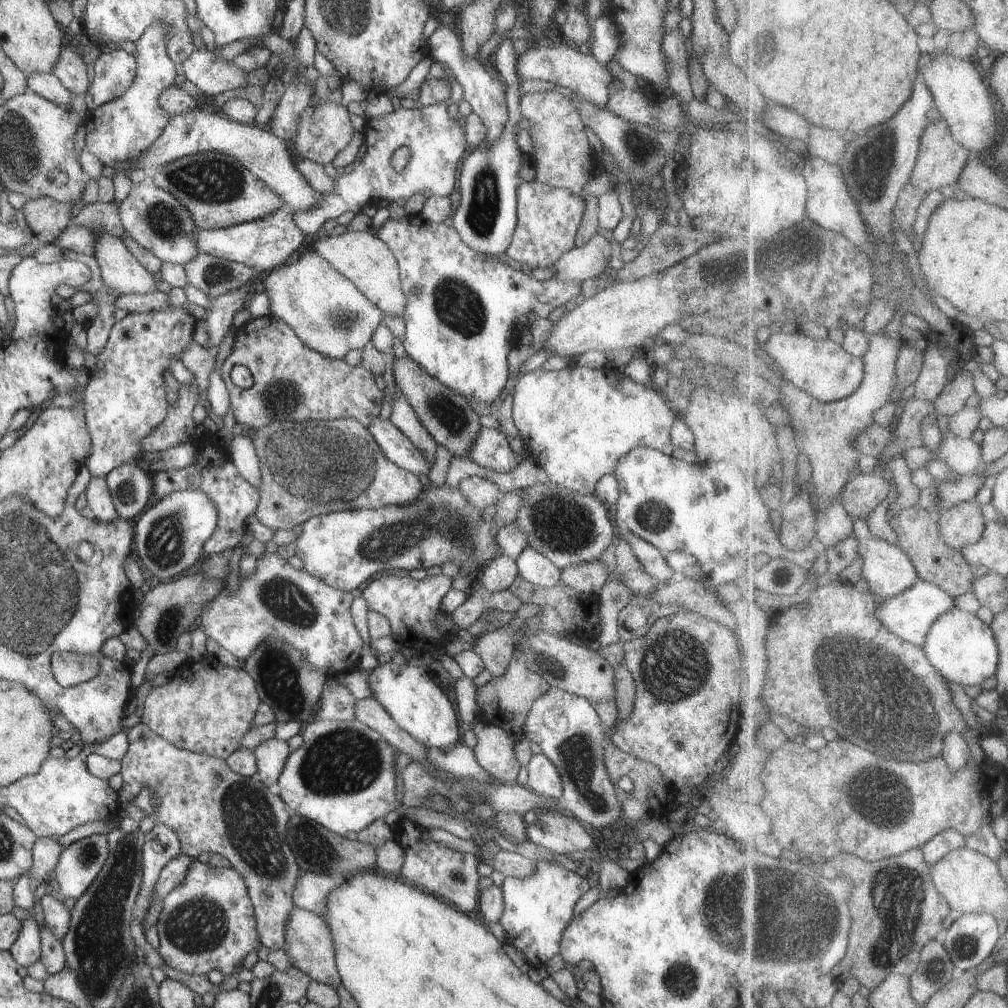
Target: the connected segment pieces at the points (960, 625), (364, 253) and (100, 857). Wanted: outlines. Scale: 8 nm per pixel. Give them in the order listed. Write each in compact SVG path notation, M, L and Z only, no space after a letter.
M960 607L951 608L932 625L924 650L950 682L964 686L984 684L990 676L998 674L1001 665L1000 645L993 626Z
M346 231L339 236L322 234L322 238L314 244L314 250L342 276L350 279L383 313L402 318L406 304L401 287L402 272L389 246L375 232Z
M90 835L67 845L59 856L52 878L60 885L59 895L77 899L102 870L109 850L107 838Z

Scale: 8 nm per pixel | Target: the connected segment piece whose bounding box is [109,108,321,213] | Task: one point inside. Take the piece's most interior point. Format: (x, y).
(264, 154)

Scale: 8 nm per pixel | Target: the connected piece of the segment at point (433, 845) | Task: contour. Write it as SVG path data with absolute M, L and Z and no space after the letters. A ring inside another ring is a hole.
M410 815L401 817L398 824L392 827L392 830L395 836L393 840L398 842L404 851L400 878L423 891L433 894L445 903L455 906L463 913L472 912L478 906L481 895L478 880L481 876L478 875L476 866L480 861L479 856L457 851L435 841L429 830Z

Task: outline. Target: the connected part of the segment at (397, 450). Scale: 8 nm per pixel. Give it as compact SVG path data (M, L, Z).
M380 415L375 416L367 429L382 452L394 464L413 472L416 476L428 474L431 468L430 462L405 434L392 424L390 419L382 419Z

